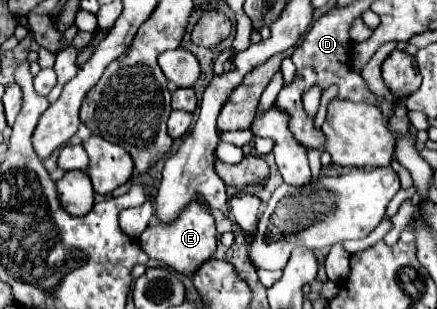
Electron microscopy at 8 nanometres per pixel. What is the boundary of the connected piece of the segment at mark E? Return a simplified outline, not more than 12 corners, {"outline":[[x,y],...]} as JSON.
{"outline":[[196,195],[172,223],[148,225],[140,247],[178,273],[216,251],[216,223]]}

